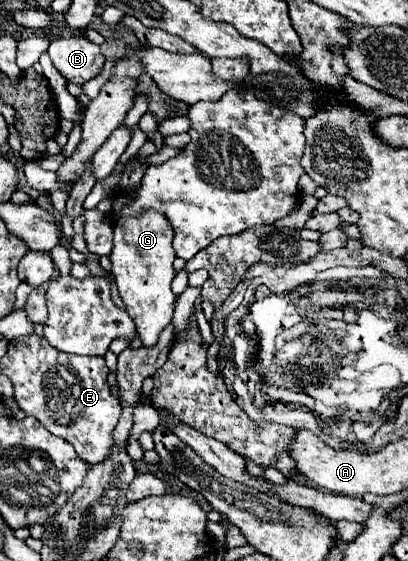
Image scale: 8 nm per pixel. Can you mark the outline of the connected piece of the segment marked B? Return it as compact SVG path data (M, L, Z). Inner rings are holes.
M85 37L53 39L49 45L49 55L57 71L69 83L85 83L103 67L103 55L99 47Z

